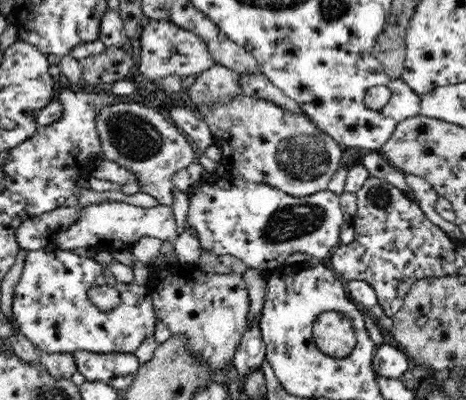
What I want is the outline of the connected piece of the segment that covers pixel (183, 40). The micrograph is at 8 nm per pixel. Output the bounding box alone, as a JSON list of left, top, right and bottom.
[136,19,215,81]

